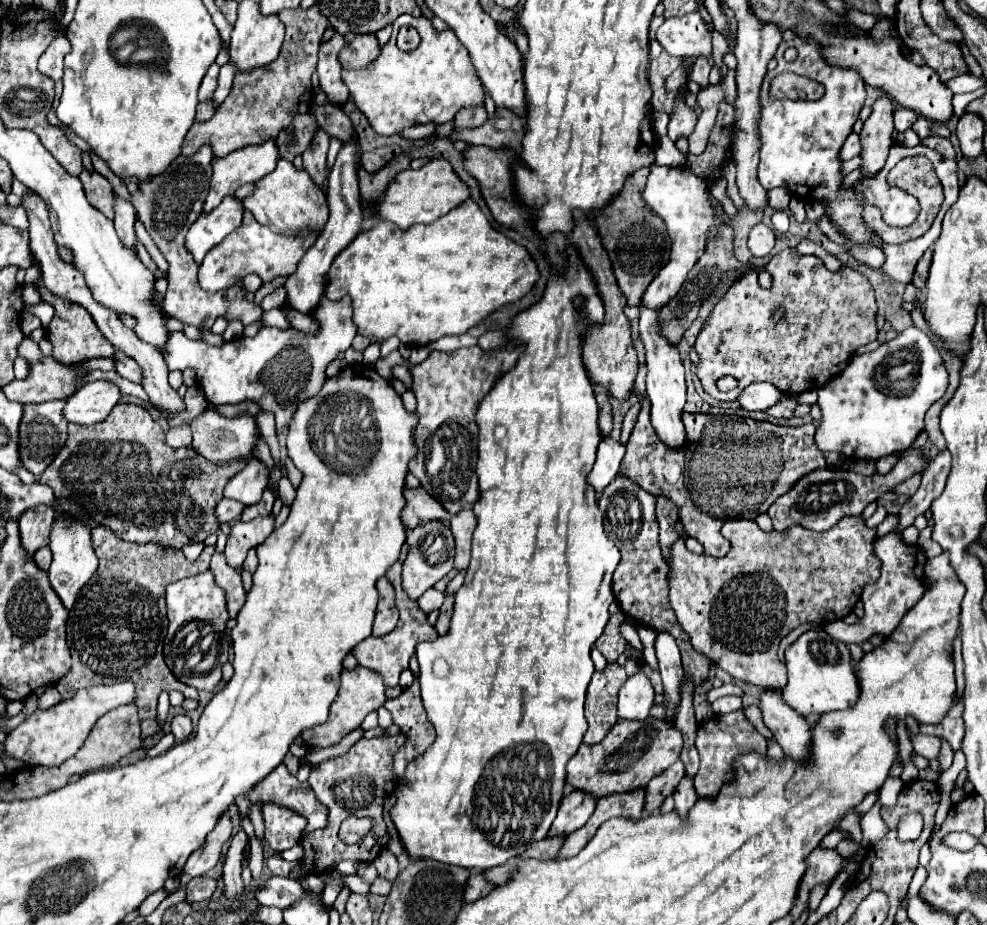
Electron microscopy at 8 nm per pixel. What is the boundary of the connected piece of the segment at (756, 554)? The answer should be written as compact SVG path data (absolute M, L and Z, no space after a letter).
M848 516L826 532L792 526L786 532L768 534L762 532L754 520L738 518L724 522L722 534L732 544L724 558L698 556L686 550L684 540L674 542L672 570L668 574L670 606L676 612L680 626L690 634L694 650L714 660L724 672L736 680L762 688L784 688L786 666L776 654L780 640L802 624L826 624L838 620L836 616L848 616L860 600L862 588L880 578L882 562L874 554L876 528L868 528L858 516Z

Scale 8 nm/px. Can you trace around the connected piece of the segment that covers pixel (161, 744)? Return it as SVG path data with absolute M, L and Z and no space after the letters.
M164 734L154 746L150 746L150 748L144 750L144 756L154 758L154 756L158 756L158 754L164 754L172 744L174 744L174 736L172 736L172 734Z

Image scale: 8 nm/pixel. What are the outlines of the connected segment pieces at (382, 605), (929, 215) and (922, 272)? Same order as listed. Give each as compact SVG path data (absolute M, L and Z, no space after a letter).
M386 576L376 582L376 588L380 592L380 600L378 600L372 636L382 636L382 634L388 634L396 626L398 610L396 610L396 604L394 604L394 586L388 582Z
M914 156L914 158L904 158L900 160L900 164L896 164L892 170L890 170L890 186L898 186L900 190L906 190L908 194L912 194L918 202L920 202L920 214L918 214L918 220L906 228L892 228L888 226L884 220L882 220L882 210L878 206L864 206L864 220L866 224L882 238L882 240L894 240L894 242L906 242L906 240L912 240L912 238L920 238L934 222L938 210L940 210L940 204L944 200L944 194L942 194L942 184L930 164L928 158L924 156Z
M926 250L924 256L920 258L918 266L916 266L916 274L912 278L912 284L918 286L918 288L924 288L926 286L926 280L928 280L928 272L930 272L930 264L932 264L932 250Z

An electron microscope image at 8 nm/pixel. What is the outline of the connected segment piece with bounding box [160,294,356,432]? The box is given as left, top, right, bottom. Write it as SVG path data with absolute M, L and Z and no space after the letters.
M322 294L318 308L308 316L318 324L316 332L300 332L292 326L286 330L260 328L254 338L242 336L220 346L190 340L184 332L170 332L170 340L166 340L166 348L160 352L168 370L196 370L196 380L210 404L240 404L252 400L260 406L260 412L274 414L276 430L280 432L292 422L300 402L296 398L310 398L320 392L322 382L326 382L326 366L346 352L356 336L348 296L342 300L326 300Z

